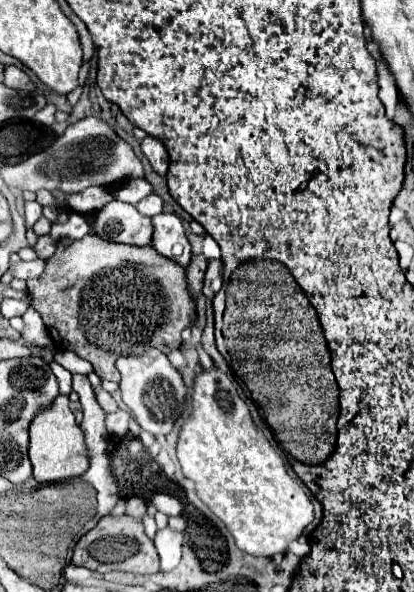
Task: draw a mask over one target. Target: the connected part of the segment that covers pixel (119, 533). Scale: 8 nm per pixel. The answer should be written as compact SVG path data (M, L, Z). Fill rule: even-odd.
M104 515L94 529L80 537L74 547L72 565L80 565L98 573L130 571L130 573L158 573L160 559L154 541L144 533L140 519L130 515Z

